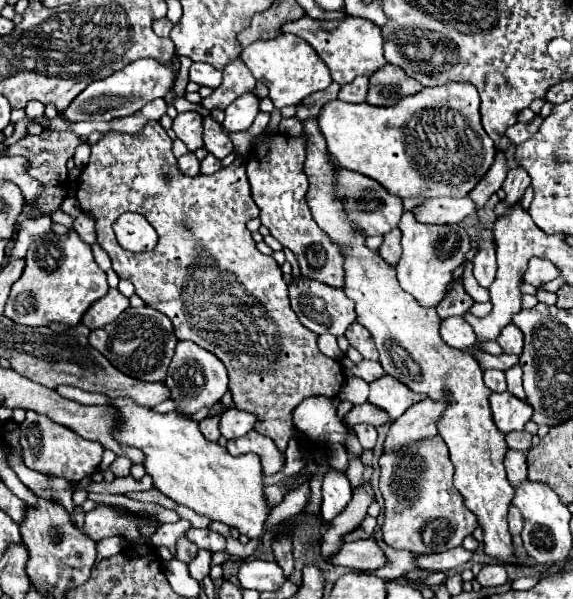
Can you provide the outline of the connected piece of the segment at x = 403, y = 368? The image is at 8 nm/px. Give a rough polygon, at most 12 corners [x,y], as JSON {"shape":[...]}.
{"shape":[[304,119],[318,227],[382,369],[452,403],[438,433],[484,553],[522,567],[508,531],[508,445],[482,369],[346,215],[318,119]]}

